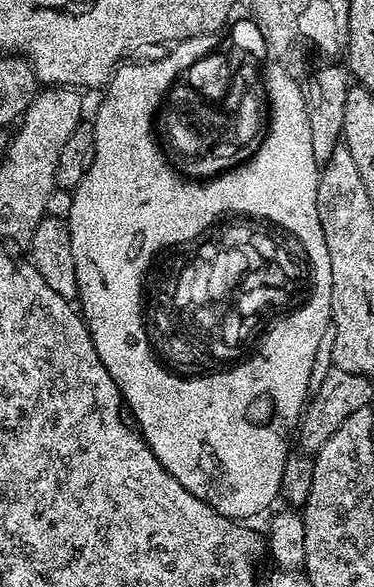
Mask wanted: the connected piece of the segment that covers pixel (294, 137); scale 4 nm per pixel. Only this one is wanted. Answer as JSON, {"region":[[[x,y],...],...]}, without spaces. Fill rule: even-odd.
{"region":[[[203,34],[201,38],[186,38],[183,42],[171,45],[167,49],[170,51],[163,56],[162,62],[158,58],[152,59],[151,62],[131,61],[129,64],[119,65],[118,69],[114,71],[105,87],[104,93],[106,95],[103,96],[102,103],[98,106],[98,115],[92,119],[94,159],[89,172],[84,176],[84,180],[80,180],[80,184],[75,186],[72,191],[74,200],[68,221],[72,236],[72,260],[76,264],[76,284],[78,285],[76,302],[80,307],[82,320],[86,323],[88,332],[92,336],[96,356],[100,356],[104,368],[108,368],[108,376],[112,376],[112,380],[118,385],[118,393],[122,396],[125,409],[128,411],[133,425],[150,445],[150,450],[156,456],[156,460],[160,460],[162,467],[173,478],[180,480],[180,484],[184,484],[184,488],[188,488],[188,492],[192,492],[192,496],[204,500],[211,508],[226,518],[250,520],[246,518],[256,517],[272,502],[279,501],[282,492],[284,464],[292,453],[292,447],[290,447],[290,442],[292,446],[292,435],[295,433],[308,401],[308,395],[312,390],[309,382],[312,360],[324,330],[332,325],[330,312],[330,305],[332,304],[332,260],[328,256],[328,244],[324,244],[324,228],[320,224],[320,212],[318,211],[320,165],[312,154],[312,135],[309,131],[308,114],[305,111],[305,96],[300,82],[298,86],[297,80],[290,75],[293,73],[285,65],[274,70],[274,75],[272,75],[274,77],[272,83],[274,90],[270,90],[270,99],[274,102],[272,107],[274,109],[274,130],[270,130],[270,142],[266,142],[266,146],[262,146],[262,154],[258,154],[258,158],[250,158],[250,166],[246,166],[246,170],[238,170],[238,174],[230,174],[230,178],[222,178],[222,182],[210,182],[210,186],[190,186],[190,182],[178,182],[178,178],[174,178],[174,174],[170,174],[170,170],[166,170],[166,166],[162,166],[162,158],[158,158],[158,150],[154,150],[154,146],[190,146],[190,114],[174,114],[174,106],[162,106],[162,110],[166,110],[166,118],[162,118],[162,122],[166,122],[166,126],[170,126],[170,134],[166,134],[166,138],[158,138],[158,134],[154,134],[154,114],[158,114],[158,102],[162,102],[162,90],[166,90],[166,82],[170,82],[170,78],[180,76],[180,72],[184,72],[184,68],[189,68],[192,64],[196,64],[196,60],[200,60],[200,56],[215,50],[219,45],[218,40],[220,40],[218,34]],[[218,210],[254,210],[254,214],[270,214],[270,218],[278,218],[278,222],[286,222],[286,226],[290,226],[290,230],[298,230],[298,234],[302,234],[302,242],[306,242],[306,250],[310,250],[310,258],[314,258],[314,274],[318,274],[318,278],[314,278],[314,298],[310,298],[310,306],[306,306],[306,310],[302,310],[302,314],[294,314],[294,318],[290,318],[290,322],[286,322],[286,326],[278,326],[278,330],[274,330],[274,334],[270,334],[270,342],[266,342],[266,350],[262,350],[262,354],[258,354],[258,358],[254,358],[254,362],[250,362],[250,366],[242,366],[242,370],[234,370],[234,374],[222,374],[222,378],[202,378],[202,382],[178,382],[178,378],[166,378],[166,374],[162,374],[162,370],[158,370],[158,366],[154,366],[154,362],[150,362],[150,350],[146,350],[146,338],[142,338],[142,326],[138,326],[138,278],[142,278],[142,266],[146,266],[146,258],[150,258],[150,254],[154,254],[154,250],[158,250],[158,246],[162,246],[162,242],[178,242],[178,238],[190,238],[190,234],[198,234],[198,230],[202,230],[202,226],[206,226],[206,222],[210,222],[210,218],[214,218],[214,214],[218,214]],[[142,226],[162,226],[162,230],[142,230]]]}

